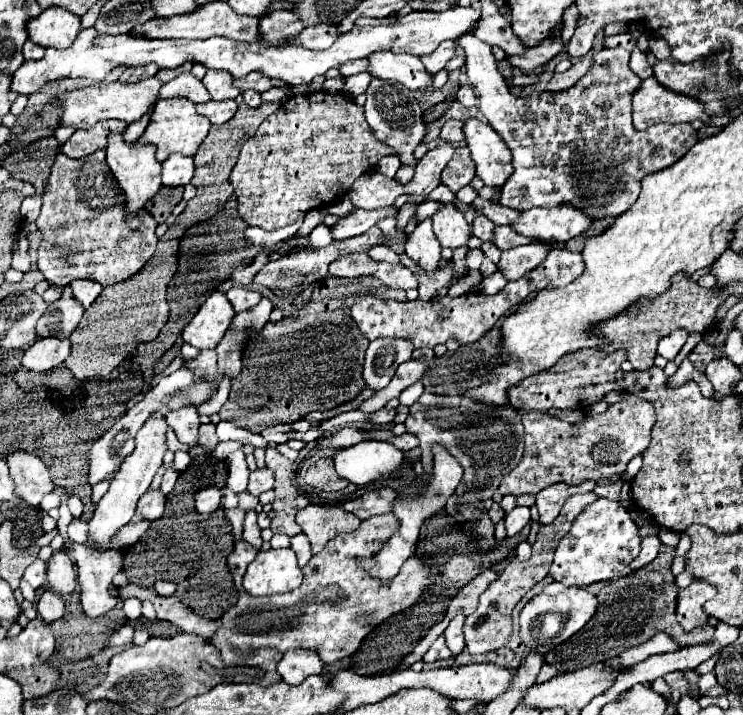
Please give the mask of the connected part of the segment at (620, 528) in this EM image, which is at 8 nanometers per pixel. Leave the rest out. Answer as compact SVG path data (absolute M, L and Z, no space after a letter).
M597 499L575 519L571 531L559 541L549 575L567 587L587 587L597 581L611 581L639 555L639 545L639 529L631 521L629 511L617 501Z

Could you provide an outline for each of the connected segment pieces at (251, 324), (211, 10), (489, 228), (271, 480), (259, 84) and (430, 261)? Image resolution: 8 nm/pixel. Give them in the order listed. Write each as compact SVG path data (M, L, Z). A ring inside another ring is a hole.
M263 297L255 307L237 313L235 319L233 319L233 323L231 323L231 327L229 327L229 331L227 331L227 335L223 337L223 341L221 341L217 347L213 347L213 349L201 349L199 355L197 355L195 359L183 359L183 367L191 369L191 371L195 373L195 377L203 375L205 379L213 381L213 383L215 383L215 391L217 391L221 377L227 375L229 379L235 379L235 375L241 373L243 349L245 349L247 341L249 341L255 333L259 333L259 331L265 327L265 323L269 323L269 315L271 315L271 311L273 311L273 303L271 303L269 299Z
M225 1L207 3L205 7L199 7L197 11L193 11L191 15L179 15L179 17L169 17L169 19L155 17L143 25L133 27L131 33L135 33L135 35L139 33L141 37L147 37L147 39L207 39L213 35L221 35L221 37L229 37L233 41L265 43L259 39L259 19L235 15L235 11Z
M477 215L473 221L473 235L479 237L481 241L493 243L493 223L489 219L485 219L483 215Z
M267 467L265 469L255 469L249 475L249 487L247 487L247 491L251 495L259 497L261 493L273 489L273 485L275 485L275 477L273 477L271 469L267 469Z
M249 73L245 79L235 79L233 85L239 87L241 91L245 91L245 89L255 89L255 91L259 91L259 93L269 91L269 89L273 87L273 85L271 85L271 79L265 77L265 75L259 75L259 73Z
M423 221L405 241L405 253L413 259L417 267L421 267L427 275L433 275L439 269L441 261L441 245L431 229L431 221Z

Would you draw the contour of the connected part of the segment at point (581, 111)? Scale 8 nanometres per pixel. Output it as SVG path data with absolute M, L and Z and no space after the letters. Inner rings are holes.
M461 35L457 39L457 45L461 45L465 51L465 71L469 75L469 83L479 93L481 113L499 133L513 155L515 173L503 185L499 199L499 203L505 207L525 211L531 207L559 207L561 203L569 203L571 207L585 211L585 215L589 215L591 219L617 217L629 211L629 207L637 201L641 179L645 175L671 167L697 143L697 131L689 123L653 125L645 131L637 131L633 127L631 97L641 85L641 79L629 69L627 49L617 47L595 53L591 69L567 91L531 93L529 97L521 99L511 95L511 91L507 89L507 81L497 69L497 61L491 53L489 43L483 43L473 35Z

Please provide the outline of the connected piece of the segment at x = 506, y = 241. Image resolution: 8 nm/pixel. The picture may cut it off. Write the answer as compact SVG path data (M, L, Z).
M497 225L495 227L495 245L505 251L505 249L513 249L517 245L527 245L527 243L533 243L537 239L531 239L527 241L523 235L517 235L509 225Z

